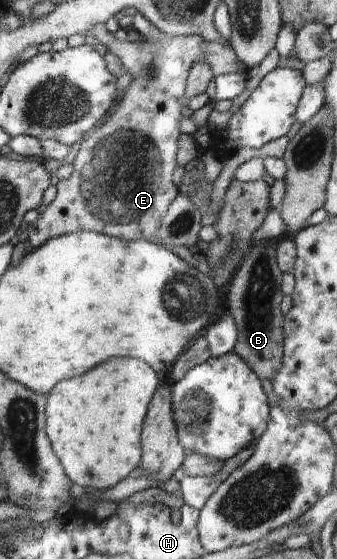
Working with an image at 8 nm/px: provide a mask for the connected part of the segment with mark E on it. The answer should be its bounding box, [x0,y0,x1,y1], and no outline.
[27,24,247,248]

